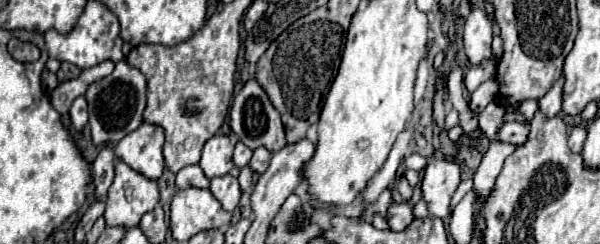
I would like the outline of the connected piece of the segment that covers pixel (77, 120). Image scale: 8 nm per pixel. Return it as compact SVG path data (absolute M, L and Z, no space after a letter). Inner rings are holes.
M76 97L72 107L70 107L70 119L76 131L82 131L88 123L88 113L86 113L86 99L84 97Z

